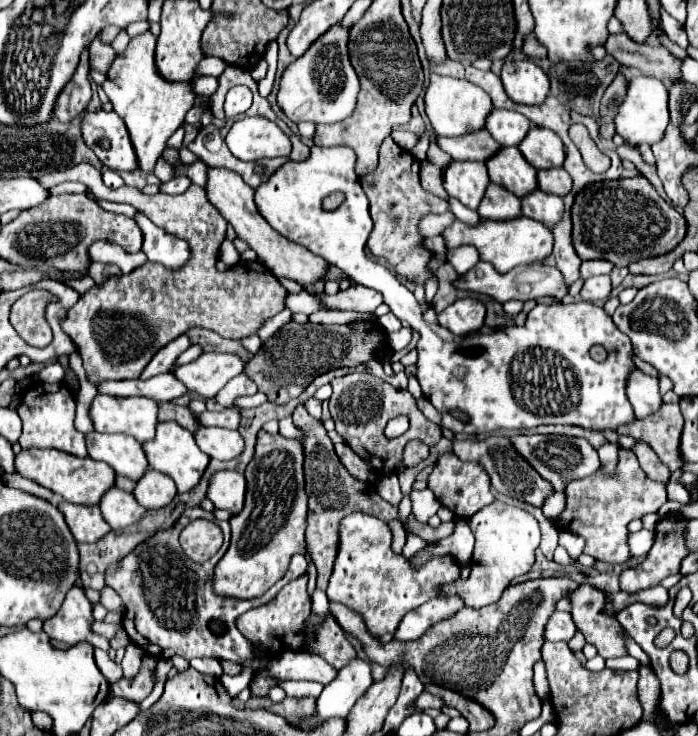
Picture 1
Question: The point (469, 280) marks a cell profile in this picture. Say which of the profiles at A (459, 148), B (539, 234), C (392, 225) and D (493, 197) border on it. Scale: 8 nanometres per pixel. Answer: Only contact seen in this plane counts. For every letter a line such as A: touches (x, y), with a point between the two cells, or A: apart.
A: apart
B: touches (511, 268)
C: touches (462, 289)
D: apart

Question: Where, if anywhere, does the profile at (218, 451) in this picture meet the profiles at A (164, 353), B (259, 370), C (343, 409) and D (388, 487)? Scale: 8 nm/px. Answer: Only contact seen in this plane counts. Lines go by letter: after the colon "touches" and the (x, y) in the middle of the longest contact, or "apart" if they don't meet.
A: apart
B: apart
C: apart
D: apart

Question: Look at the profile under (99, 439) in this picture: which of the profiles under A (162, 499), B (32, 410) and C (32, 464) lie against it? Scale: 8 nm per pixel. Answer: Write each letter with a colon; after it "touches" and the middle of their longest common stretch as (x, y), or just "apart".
A: touches (141, 476)
B: touches (86, 445)
C: touches (105, 463)

